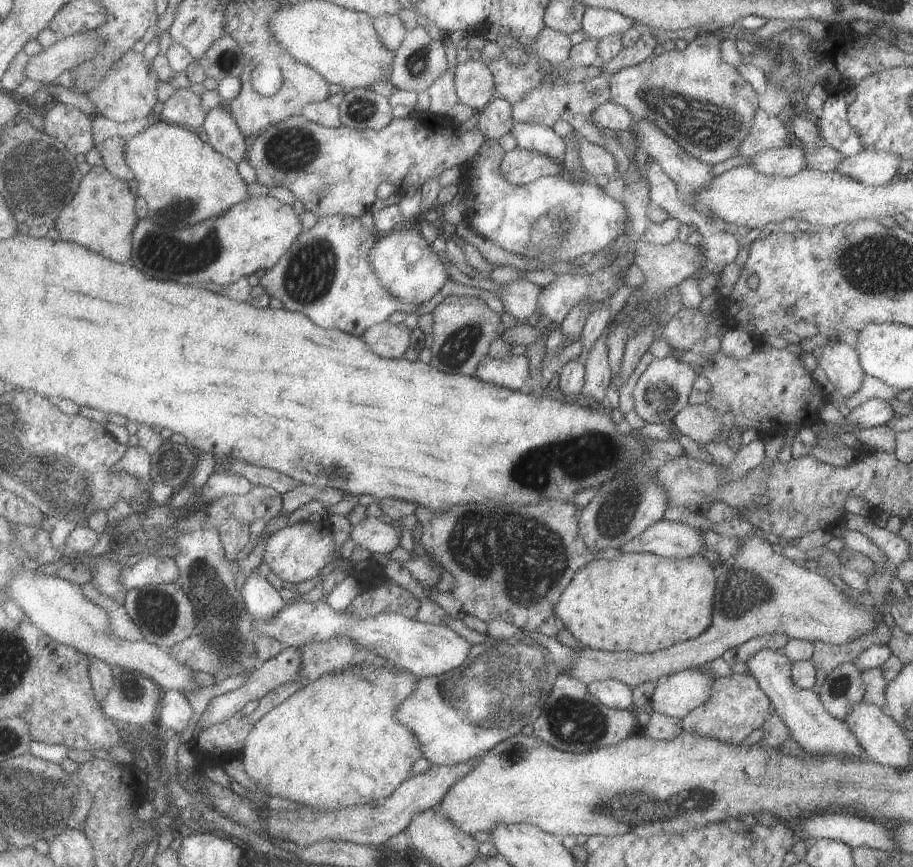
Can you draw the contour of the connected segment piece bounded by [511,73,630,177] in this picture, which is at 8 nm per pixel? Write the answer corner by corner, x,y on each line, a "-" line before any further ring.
599,73
593,78
576,83
550,86
539,84
535,89
529,91
529,94
526,94
520,101
511,105
512,120
519,123
531,123
544,127
551,127
556,120
565,120
571,126
572,130
579,133
583,138
608,150
614,156
617,164
619,164
616,168
616,177
624,177
625,172
627,172
627,166
630,163
628,154
623,150
623,147
618,143
617,139
603,134
590,119
591,111
594,108
610,100
609,83
609,76

